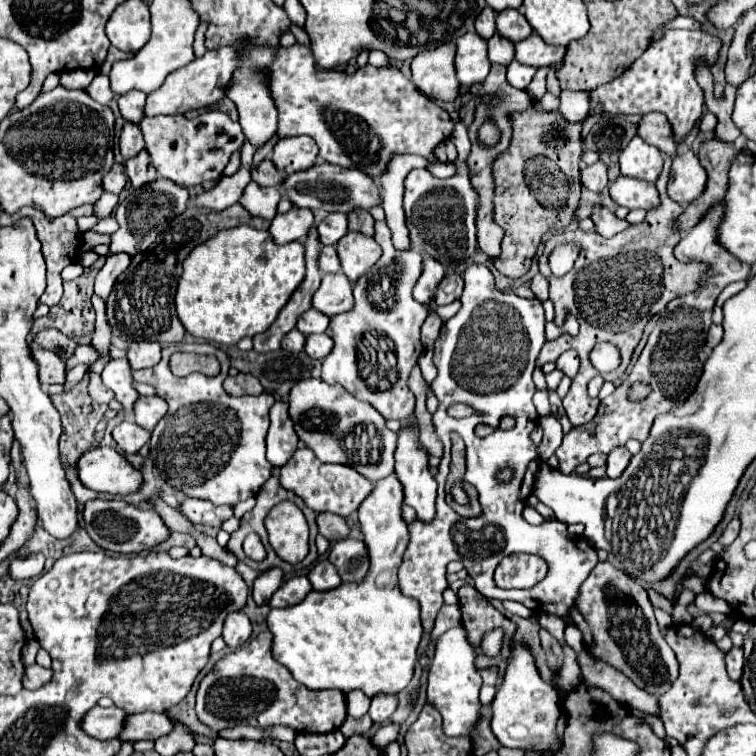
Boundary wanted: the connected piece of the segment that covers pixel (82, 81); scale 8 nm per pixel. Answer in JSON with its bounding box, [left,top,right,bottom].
[60,70,96,88]

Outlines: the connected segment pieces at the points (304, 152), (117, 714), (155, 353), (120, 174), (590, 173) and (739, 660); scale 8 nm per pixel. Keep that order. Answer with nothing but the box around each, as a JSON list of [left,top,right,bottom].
[[272,136,318,174],[80,706,126,740],[128,342,160,370],[102,162,128,194],[582,162,608,192],[726,646,744,680]]

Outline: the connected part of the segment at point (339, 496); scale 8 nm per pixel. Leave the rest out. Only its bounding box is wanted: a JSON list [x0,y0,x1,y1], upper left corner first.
[280,446,374,518]

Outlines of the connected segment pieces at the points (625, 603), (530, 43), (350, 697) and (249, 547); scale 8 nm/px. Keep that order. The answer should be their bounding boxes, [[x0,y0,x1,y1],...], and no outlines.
[[570,562,678,694],[516,32,564,68],[346,690,370,718],[244,534,266,560]]

